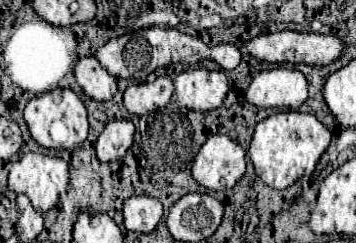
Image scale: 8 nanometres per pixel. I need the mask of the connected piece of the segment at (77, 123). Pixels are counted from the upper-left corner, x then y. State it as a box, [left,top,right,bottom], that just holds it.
[25,88,89,150]

